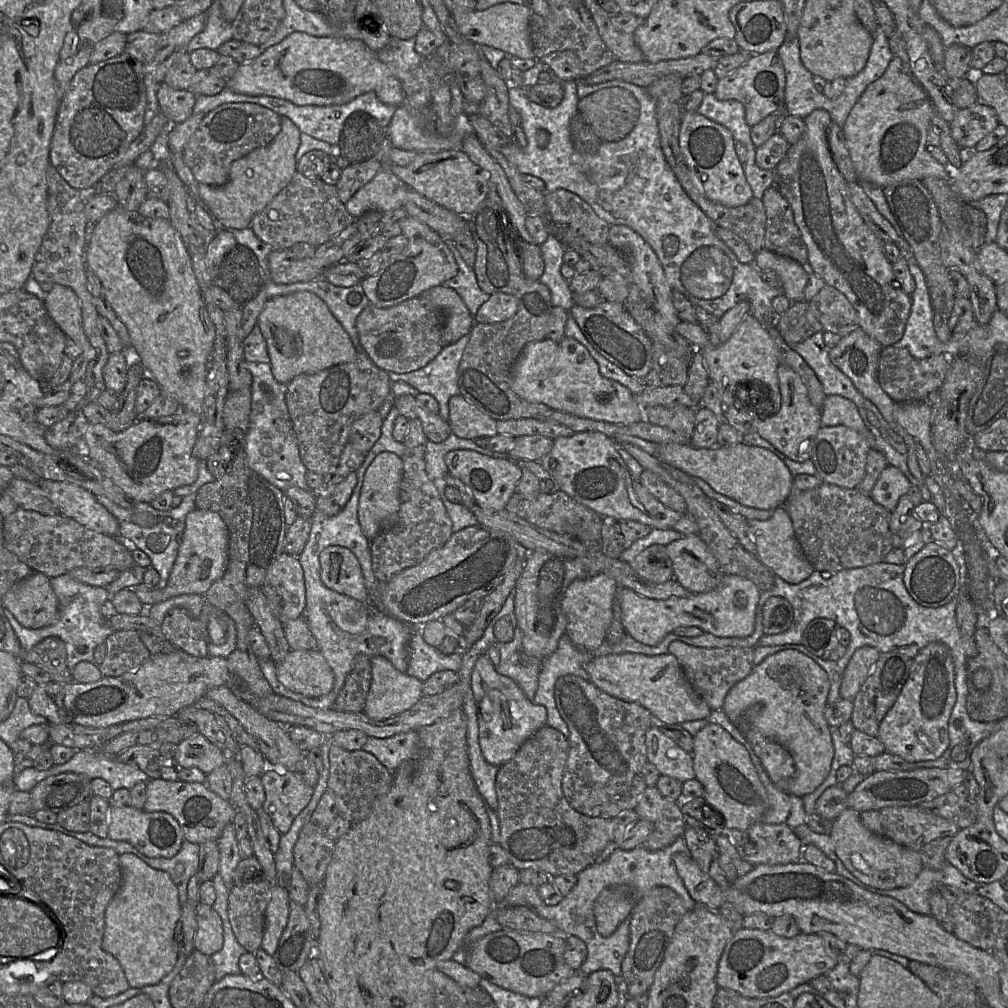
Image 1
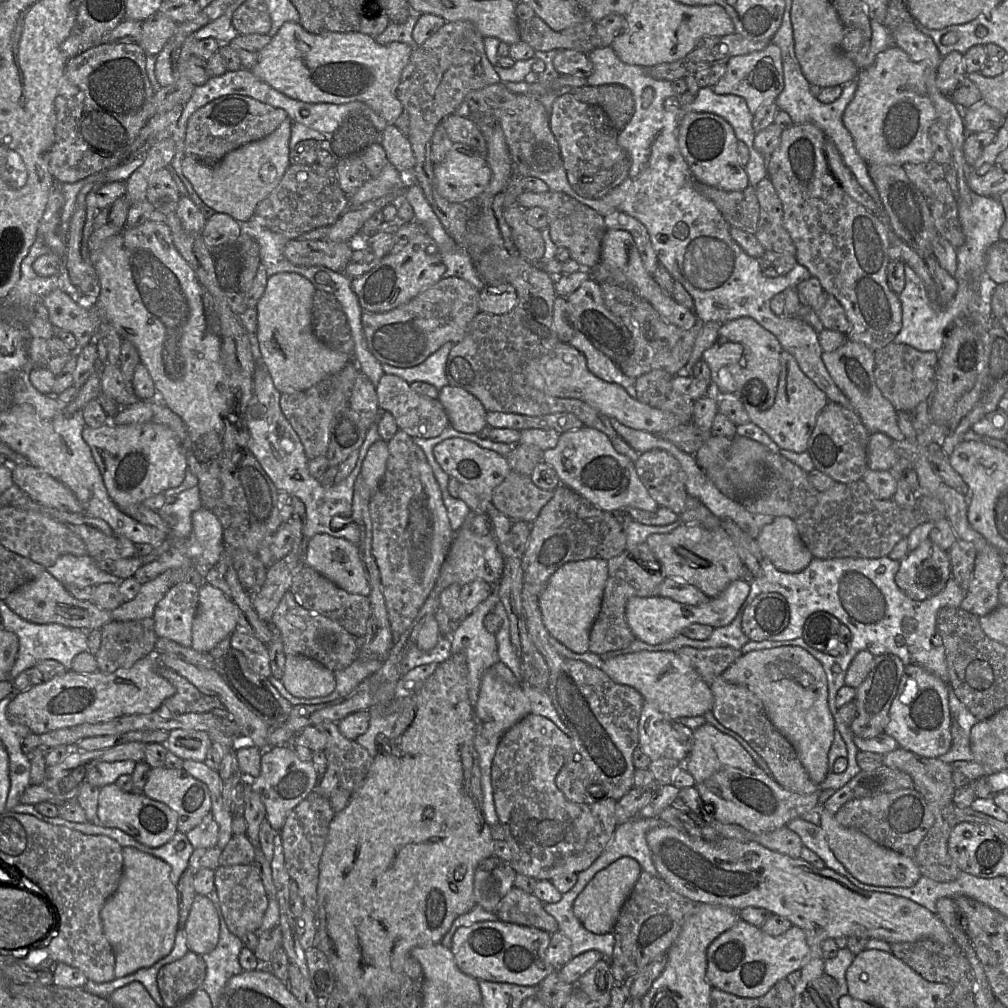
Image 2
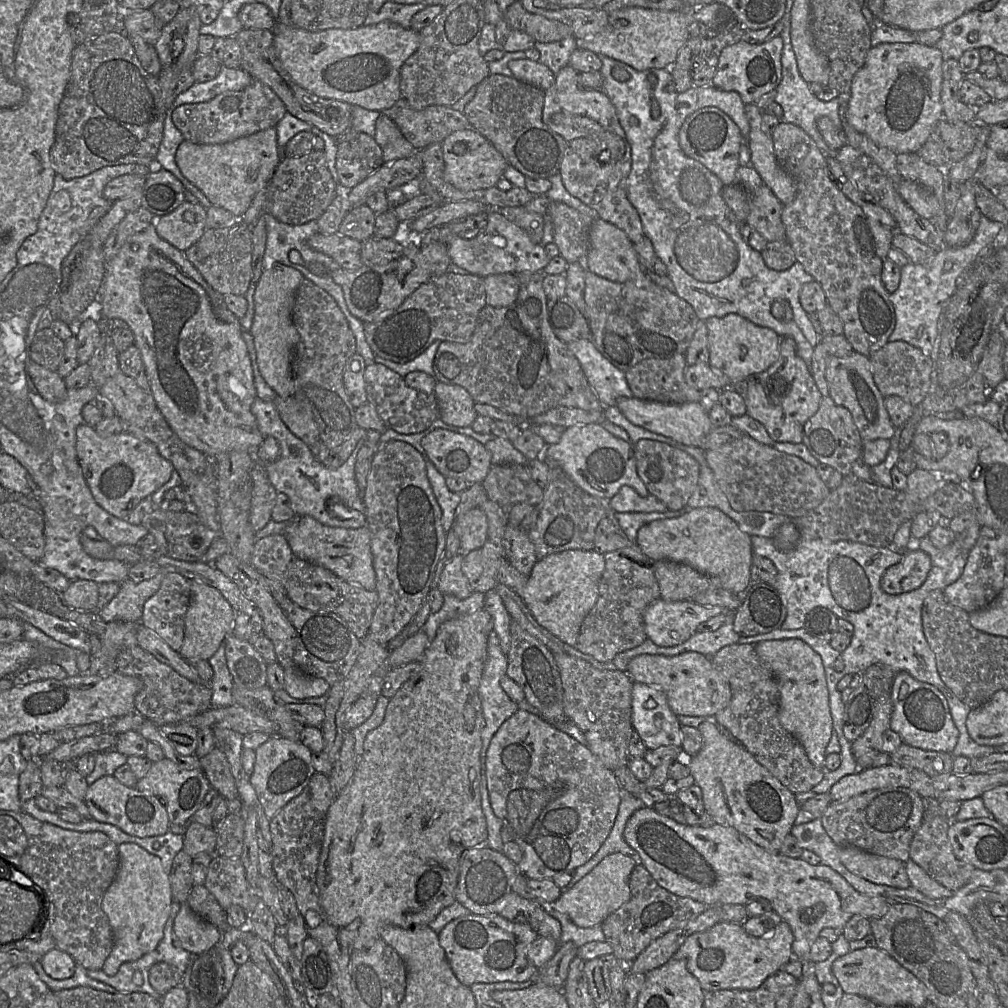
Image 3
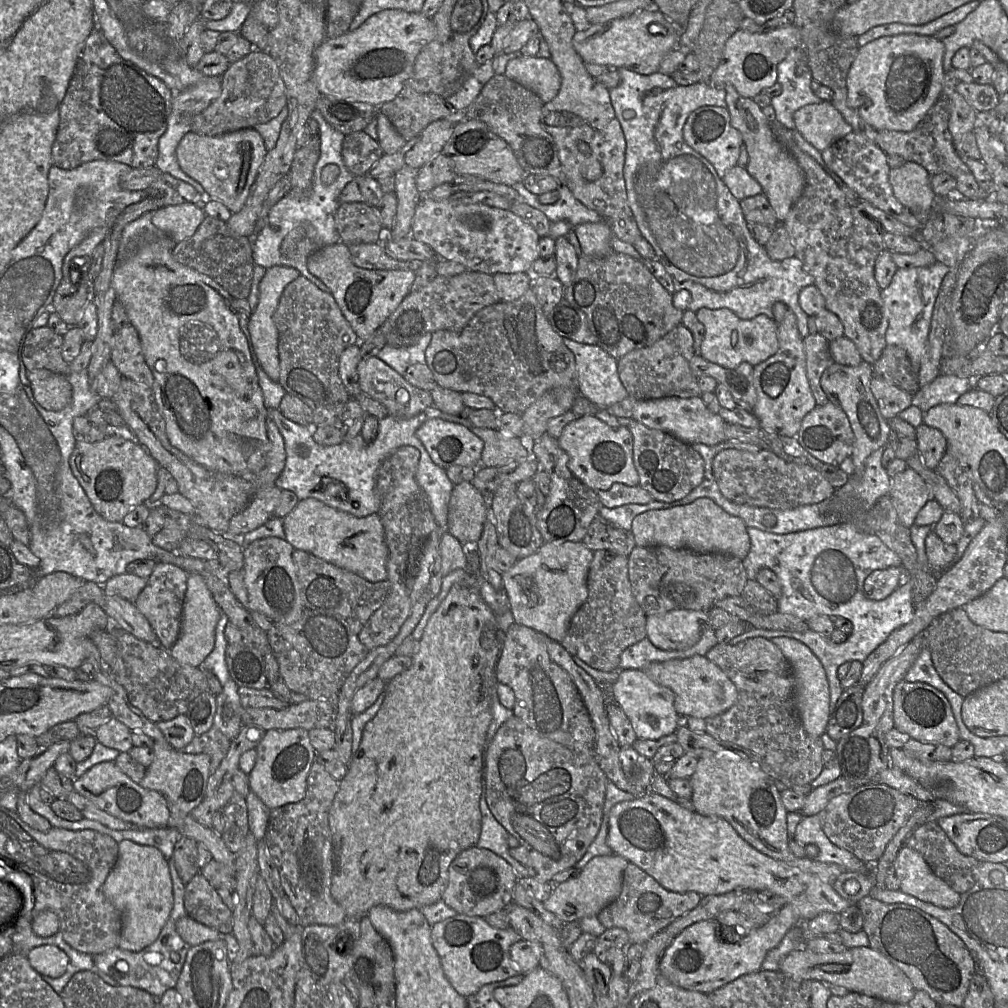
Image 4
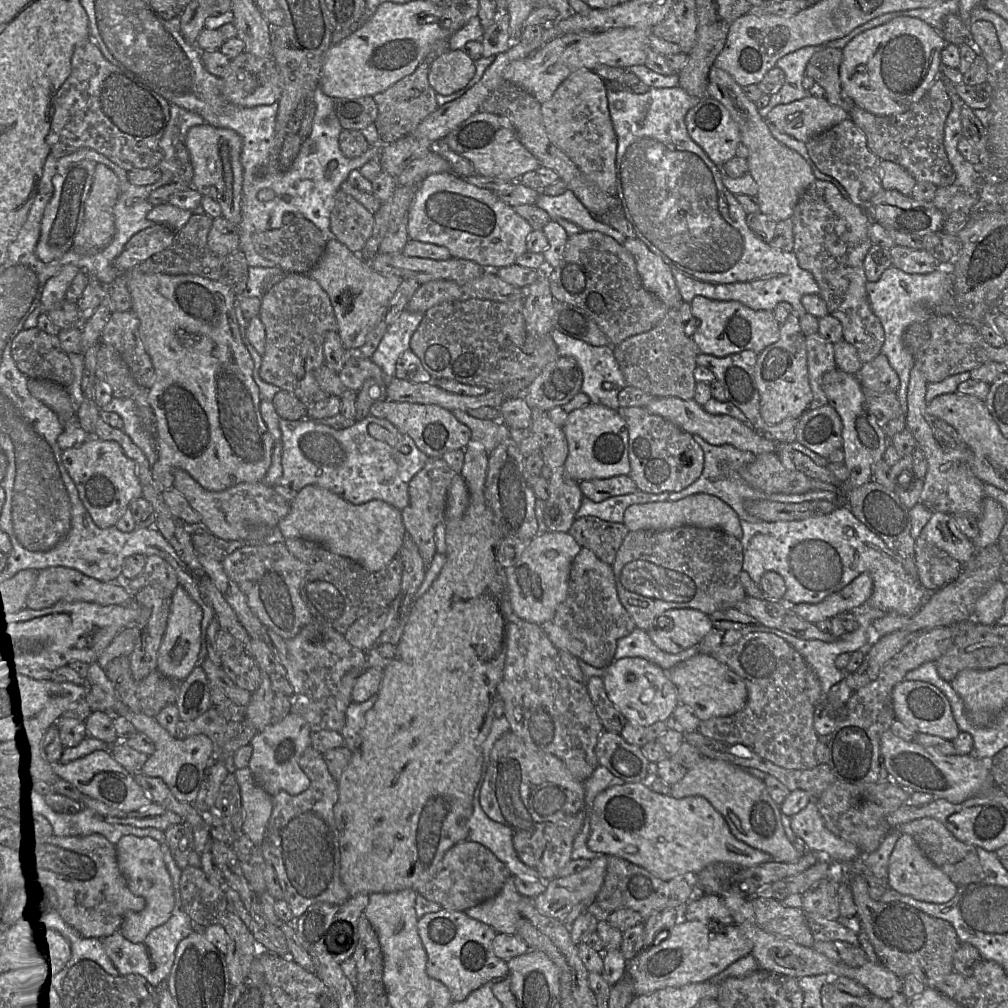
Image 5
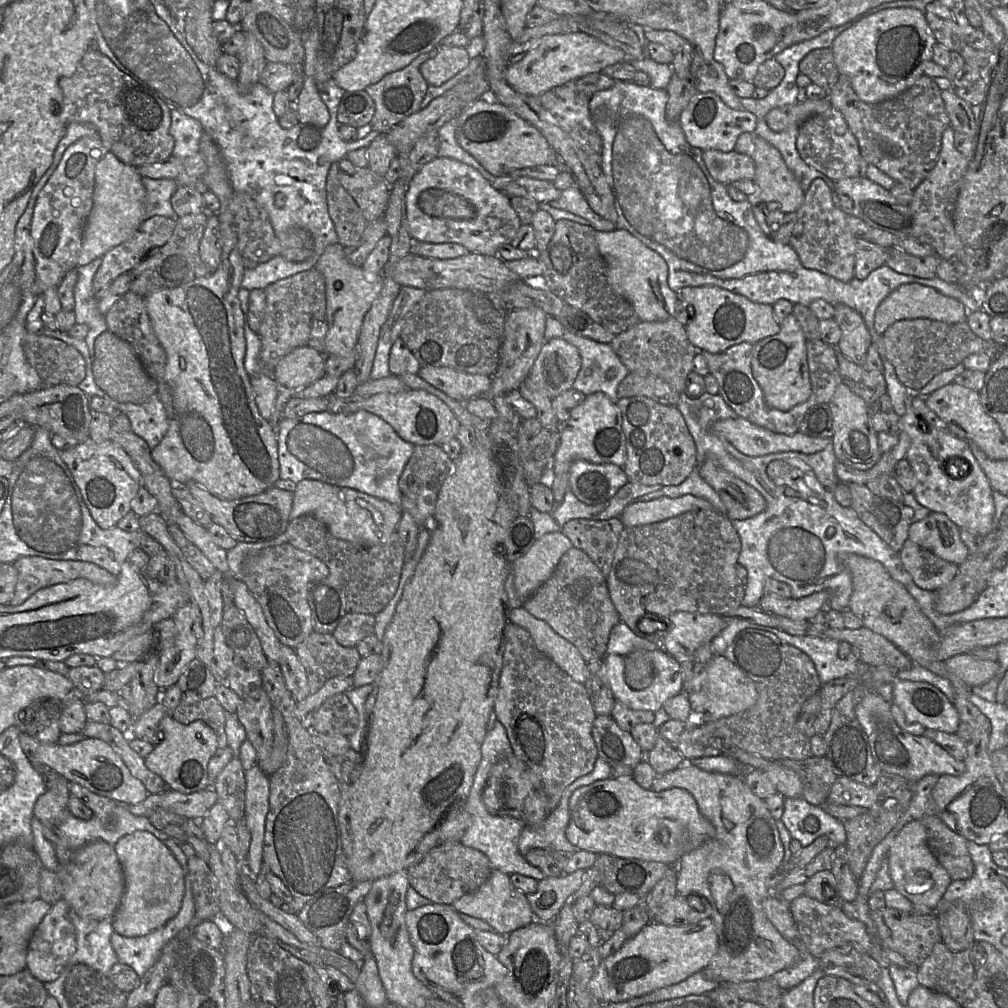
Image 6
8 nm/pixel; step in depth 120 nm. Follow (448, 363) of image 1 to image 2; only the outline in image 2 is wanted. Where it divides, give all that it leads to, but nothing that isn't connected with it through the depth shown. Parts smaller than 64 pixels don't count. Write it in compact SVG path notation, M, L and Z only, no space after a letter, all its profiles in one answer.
M447 342L431 354L424 362L409 368L399 368L389 364L382 364L386 374L401 377L409 384L415 381L426 382L433 385L438 391L449 384L446 377L446 362L454 342Z

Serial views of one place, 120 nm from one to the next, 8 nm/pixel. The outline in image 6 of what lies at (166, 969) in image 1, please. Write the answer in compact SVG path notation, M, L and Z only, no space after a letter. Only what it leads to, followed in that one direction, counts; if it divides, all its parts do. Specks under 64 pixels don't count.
M147 831L127 834L113 847L123 869L125 889L110 923L114 932L122 936L144 936L164 925L179 911L184 891L181 865L168 847Z

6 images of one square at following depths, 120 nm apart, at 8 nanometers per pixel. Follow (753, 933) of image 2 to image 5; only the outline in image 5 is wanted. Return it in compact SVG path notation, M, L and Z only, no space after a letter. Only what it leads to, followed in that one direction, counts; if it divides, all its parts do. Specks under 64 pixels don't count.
M709 920L682 921L665 933L662 941L644 948L628 961L626 975L633 982L635 995L707 982L730 964L751 954L752 948L753 942L736 926Z

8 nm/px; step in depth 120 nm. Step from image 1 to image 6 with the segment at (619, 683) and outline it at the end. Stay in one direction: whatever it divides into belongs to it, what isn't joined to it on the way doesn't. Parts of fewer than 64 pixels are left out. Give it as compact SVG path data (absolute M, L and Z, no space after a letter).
M723 654L713 656L707 668L692 682L687 694L692 714L686 723L712 722L732 716L752 707L758 699L758 691L754 683Z

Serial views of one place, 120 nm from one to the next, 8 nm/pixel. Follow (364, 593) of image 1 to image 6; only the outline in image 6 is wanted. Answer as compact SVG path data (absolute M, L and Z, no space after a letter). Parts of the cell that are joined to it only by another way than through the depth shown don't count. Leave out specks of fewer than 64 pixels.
M303 479L296 483L290 520L302 515L313 515L322 521L330 533L341 540L363 546L383 543L397 531L402 507L358 490L319 480Z

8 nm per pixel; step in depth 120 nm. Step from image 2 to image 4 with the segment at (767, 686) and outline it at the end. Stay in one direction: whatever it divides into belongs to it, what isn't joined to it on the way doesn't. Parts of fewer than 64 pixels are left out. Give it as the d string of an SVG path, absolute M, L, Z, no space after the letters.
M788 637L771 638L789 661L794 672L794 701L797 713L805 731L814 738L826 733L831 715L830 687L826 671L813 651L804 643Z

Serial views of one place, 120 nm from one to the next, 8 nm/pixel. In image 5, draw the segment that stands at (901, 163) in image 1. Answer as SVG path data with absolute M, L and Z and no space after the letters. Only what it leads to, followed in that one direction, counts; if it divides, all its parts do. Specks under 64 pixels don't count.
M899 16L855 36L842 49L840 79L855 105L875 115L906 112L940 77L941 51L948 43L919 18Z

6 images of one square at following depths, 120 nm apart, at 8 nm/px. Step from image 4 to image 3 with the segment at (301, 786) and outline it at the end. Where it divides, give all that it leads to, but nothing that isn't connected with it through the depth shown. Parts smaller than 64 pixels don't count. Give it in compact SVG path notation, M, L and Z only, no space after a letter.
M271 735L255 749L255 754L254 769L249 779L265 815L270 820L291 799L300 795L316 772L312 764L312 751L300 741Z

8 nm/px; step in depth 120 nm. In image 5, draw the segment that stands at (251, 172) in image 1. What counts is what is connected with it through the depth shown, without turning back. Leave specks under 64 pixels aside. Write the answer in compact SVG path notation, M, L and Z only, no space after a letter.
M207 123L189 129L185 140L193 166L192 186L203 196L218 202L222 216L239 225L242 221L241 198L243 167L241 165L242 138L232 129L216 128Z

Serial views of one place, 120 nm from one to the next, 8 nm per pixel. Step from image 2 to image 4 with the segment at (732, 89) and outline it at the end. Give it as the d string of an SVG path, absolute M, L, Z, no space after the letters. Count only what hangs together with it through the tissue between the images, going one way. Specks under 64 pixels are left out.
M795 24L761 33L752 33L739 28L726 42L722 58L710 84L721 87L732 85L740 95L753 99L764 88L777 82L778 64L786 57L790 49L798 47L802 47L802 34Z

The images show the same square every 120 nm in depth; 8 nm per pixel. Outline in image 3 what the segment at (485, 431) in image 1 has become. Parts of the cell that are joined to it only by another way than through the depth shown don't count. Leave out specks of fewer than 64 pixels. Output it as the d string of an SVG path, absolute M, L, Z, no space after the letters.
M437 381L433 394L437 399L439 418L449 425L471 426L478 416L474 408L476 402L460 385Z

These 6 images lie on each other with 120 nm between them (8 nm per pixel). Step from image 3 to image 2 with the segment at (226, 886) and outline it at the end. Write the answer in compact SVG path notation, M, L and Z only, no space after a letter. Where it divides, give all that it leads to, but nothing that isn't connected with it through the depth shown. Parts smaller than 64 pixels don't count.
M253 864L220 865L214 871L214 885L221 913L230 932L239 938L246 933L257 932L269 902L257 867Z

